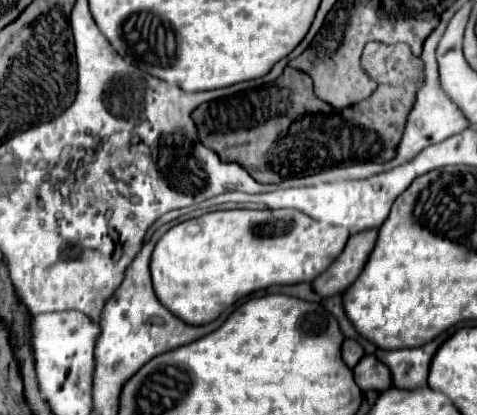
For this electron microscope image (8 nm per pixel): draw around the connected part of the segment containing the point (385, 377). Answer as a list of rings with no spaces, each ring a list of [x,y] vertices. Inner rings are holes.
[[[374,354],[364,356],[356,368],[354,368],[354,378],[356,384],[366,392],[366,390],[376,390],[384,392],[392,388],[392,374],[388,372],[388,366],[380,360],[376,360]]]

